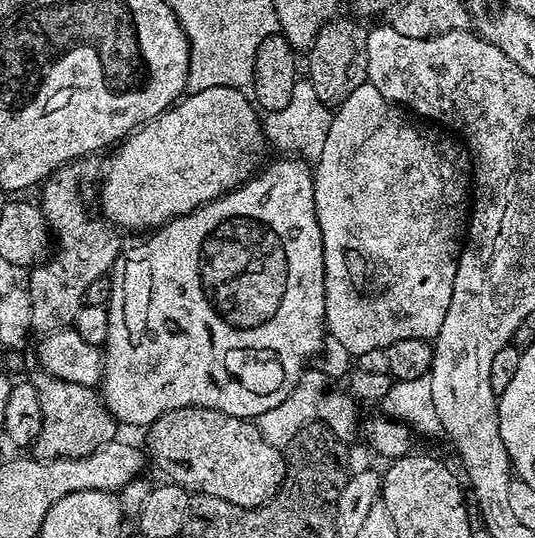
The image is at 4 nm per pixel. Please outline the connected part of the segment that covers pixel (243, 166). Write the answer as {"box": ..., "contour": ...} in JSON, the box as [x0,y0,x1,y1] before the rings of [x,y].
{"box":[98,87,268,232],"contour":[[[217,87],[216,89],[204,89],[203,91],[191,91],[185,97],[178,100],[173,107],[160,113],[154,119],[142,124],[136,131],[131,131],[125,139],[121,140],[113,148],[114,156],[102,175],[102,188],[98,191],[98,203],[102,206],[101,214],[107,223],[115,228],[127,227],[130,231],[149,232],[151,229],[162,227],[169,219],[175,219],[178,215],[191,215],[197,207],[205,203],[211,203],[222,195],[227,195],[232,189],[236,189],[241,183],[246,183],[263,166],[262,150],[267,150],[268,144],[262,134],[262,119],[256,110],[255,104],[248,98],[246,91],[237,91],[231,87]]]}

